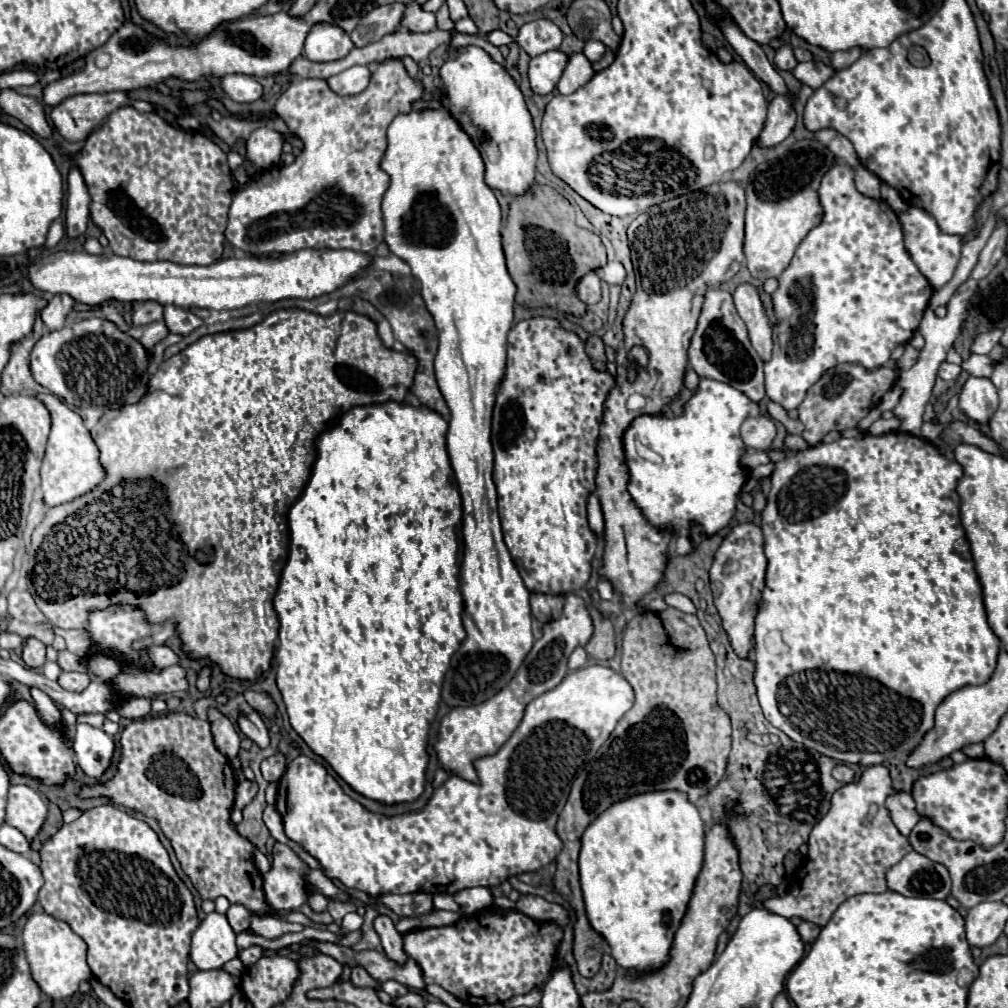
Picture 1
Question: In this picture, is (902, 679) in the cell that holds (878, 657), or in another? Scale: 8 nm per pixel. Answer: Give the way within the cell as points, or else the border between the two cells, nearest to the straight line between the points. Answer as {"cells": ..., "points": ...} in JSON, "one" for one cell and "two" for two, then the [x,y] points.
{"cells":"one","points":[[895,663]]}

